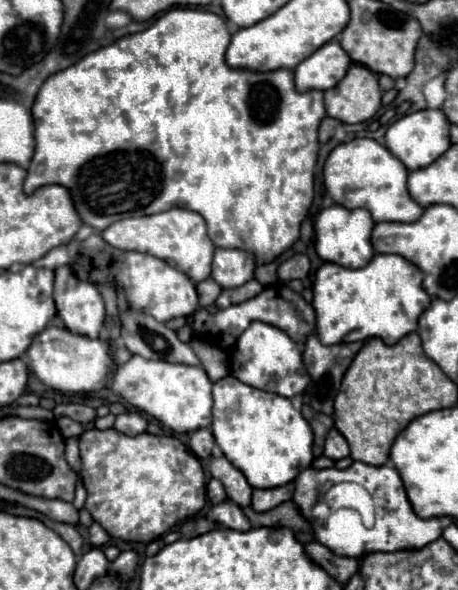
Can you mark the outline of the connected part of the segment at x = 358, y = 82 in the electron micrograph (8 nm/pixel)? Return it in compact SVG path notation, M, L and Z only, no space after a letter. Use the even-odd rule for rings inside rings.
M351 63L343 81L333 89L327 89L323 95L327 115L343 123L361 123L373 117L381 107L377 77L359 63Z

